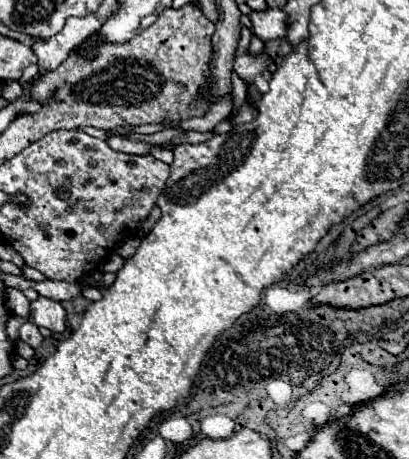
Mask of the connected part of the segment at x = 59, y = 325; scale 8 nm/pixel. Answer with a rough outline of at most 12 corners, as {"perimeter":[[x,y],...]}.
{"perimeter":[[39,296],[31,302],[29,320],[51,332],[65,330],[59,302]]}

